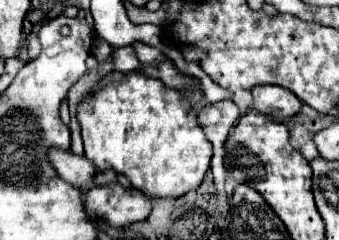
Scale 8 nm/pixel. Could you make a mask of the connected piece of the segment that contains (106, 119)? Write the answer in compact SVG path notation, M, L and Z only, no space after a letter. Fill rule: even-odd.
M139 71L131 73L111 73L83 101L77 113L81 125L81 137L85 145L85 157L95 165L97 171L113 169L119 175L125 175L131 185L151 199L165 197L183 197L187 191L197 189L209 169L211 161L211 143L205 139L203 129L195 121L195 109L187 103L181 91L167 89L159 79L147 77Z

